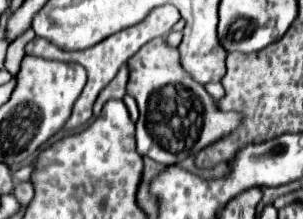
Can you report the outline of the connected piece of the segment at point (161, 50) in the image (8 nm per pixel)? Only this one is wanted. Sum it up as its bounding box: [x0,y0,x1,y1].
[126,37,244,165]

